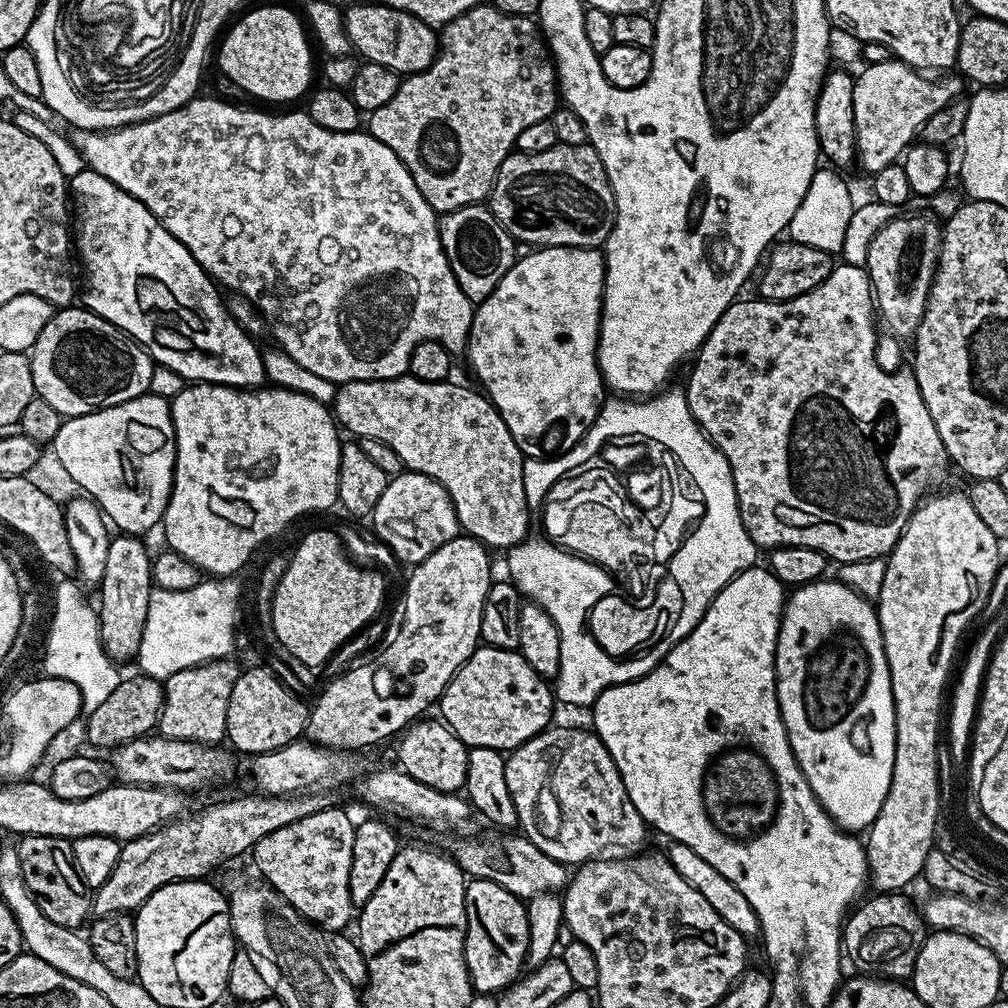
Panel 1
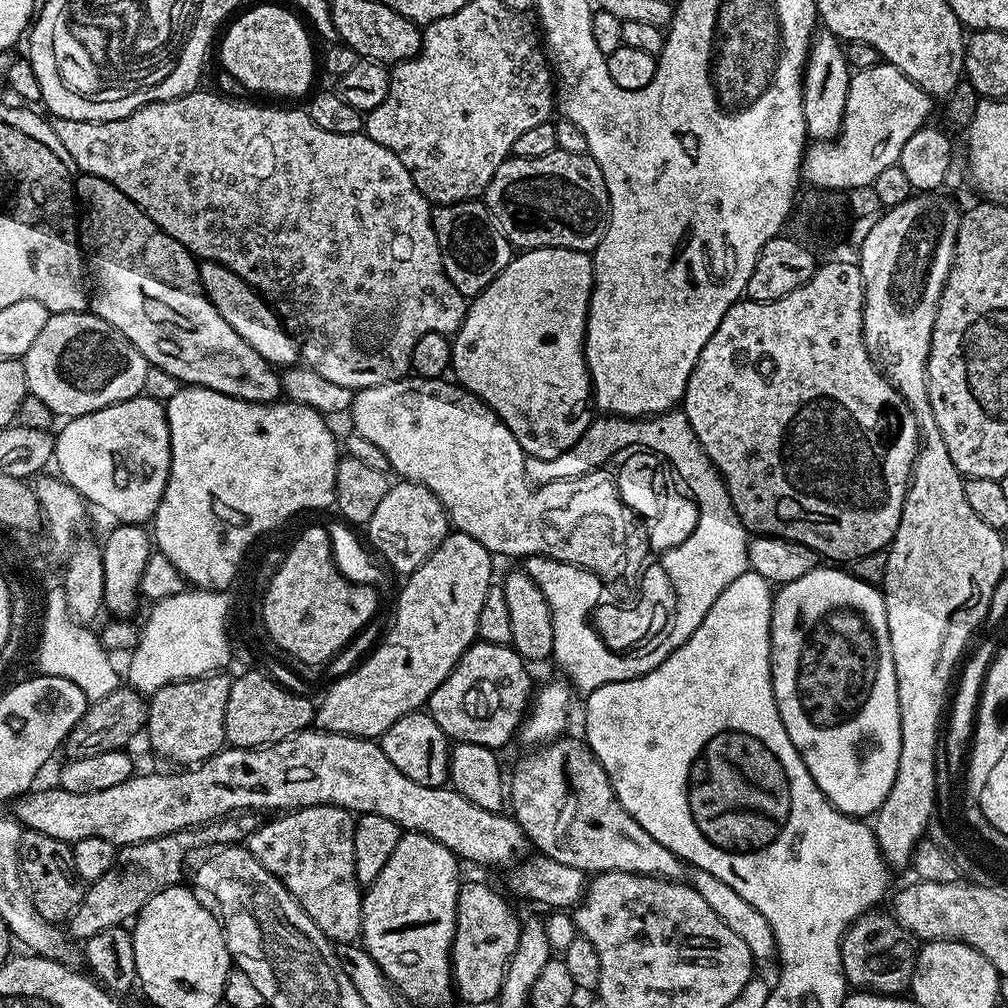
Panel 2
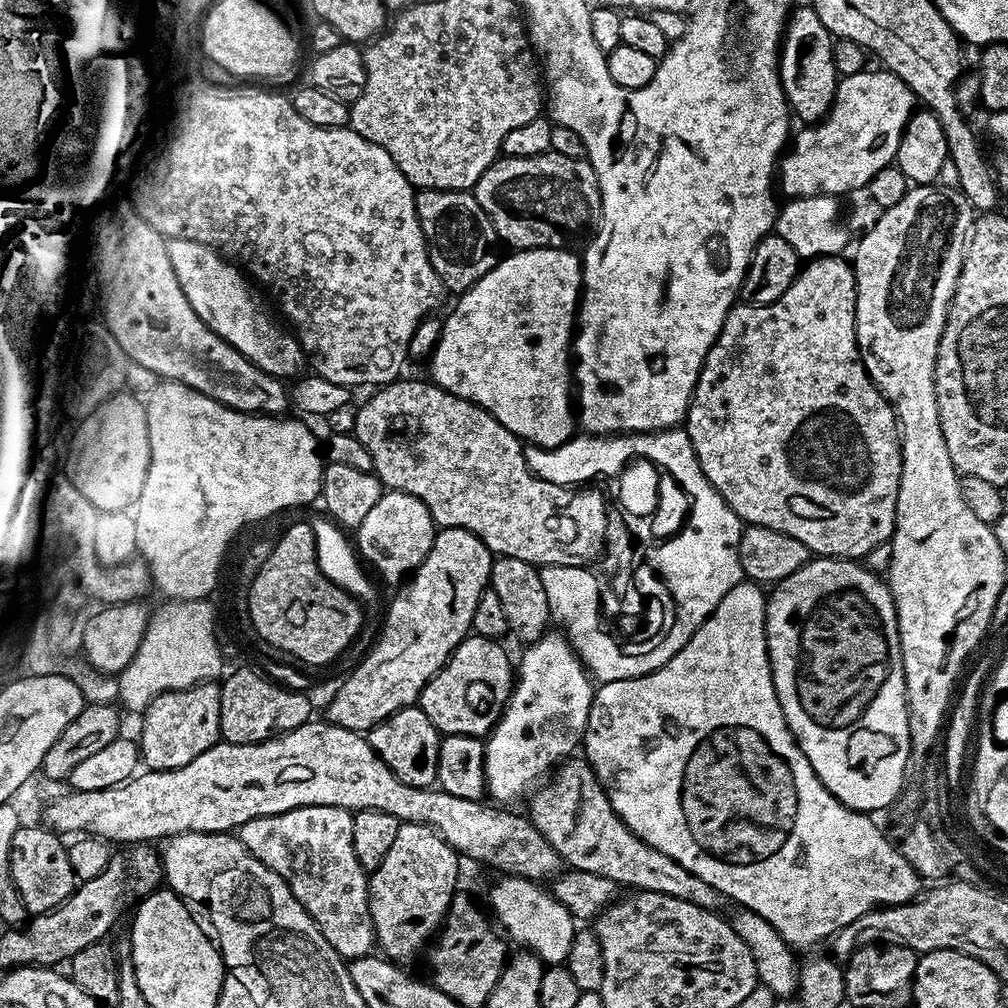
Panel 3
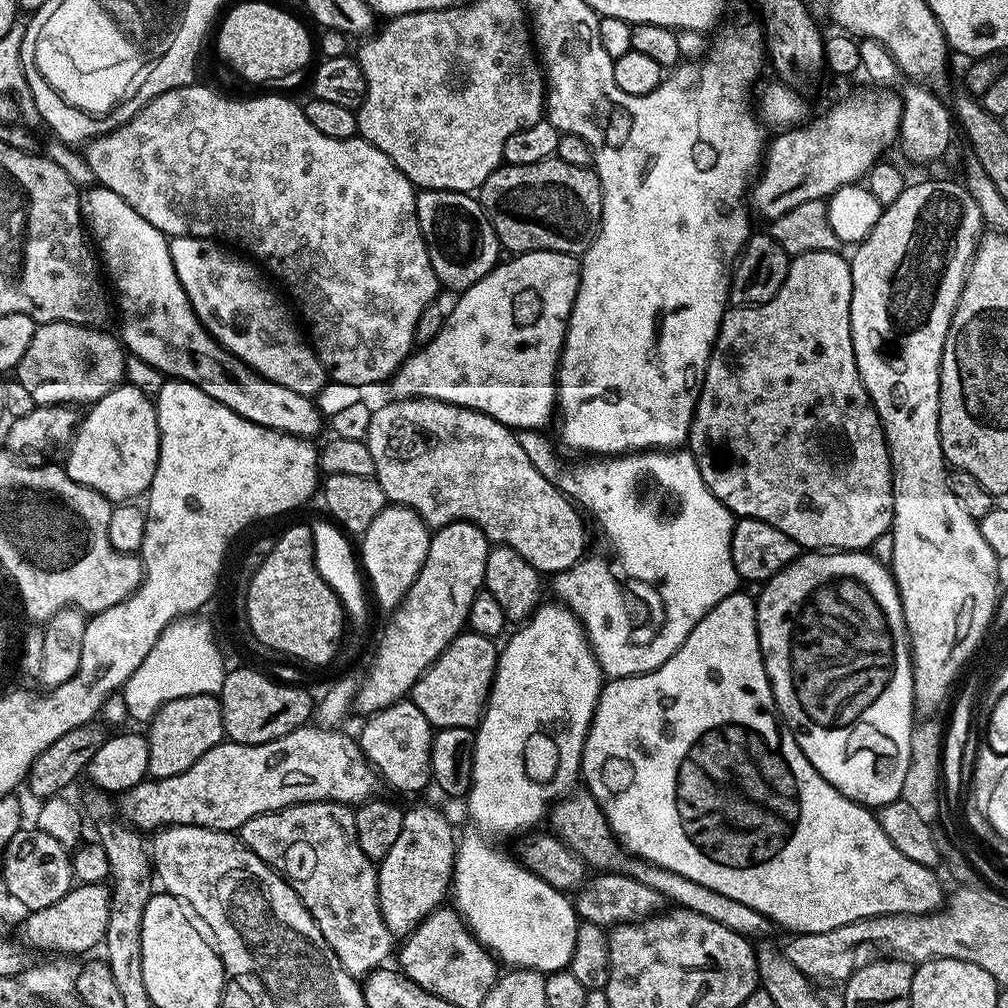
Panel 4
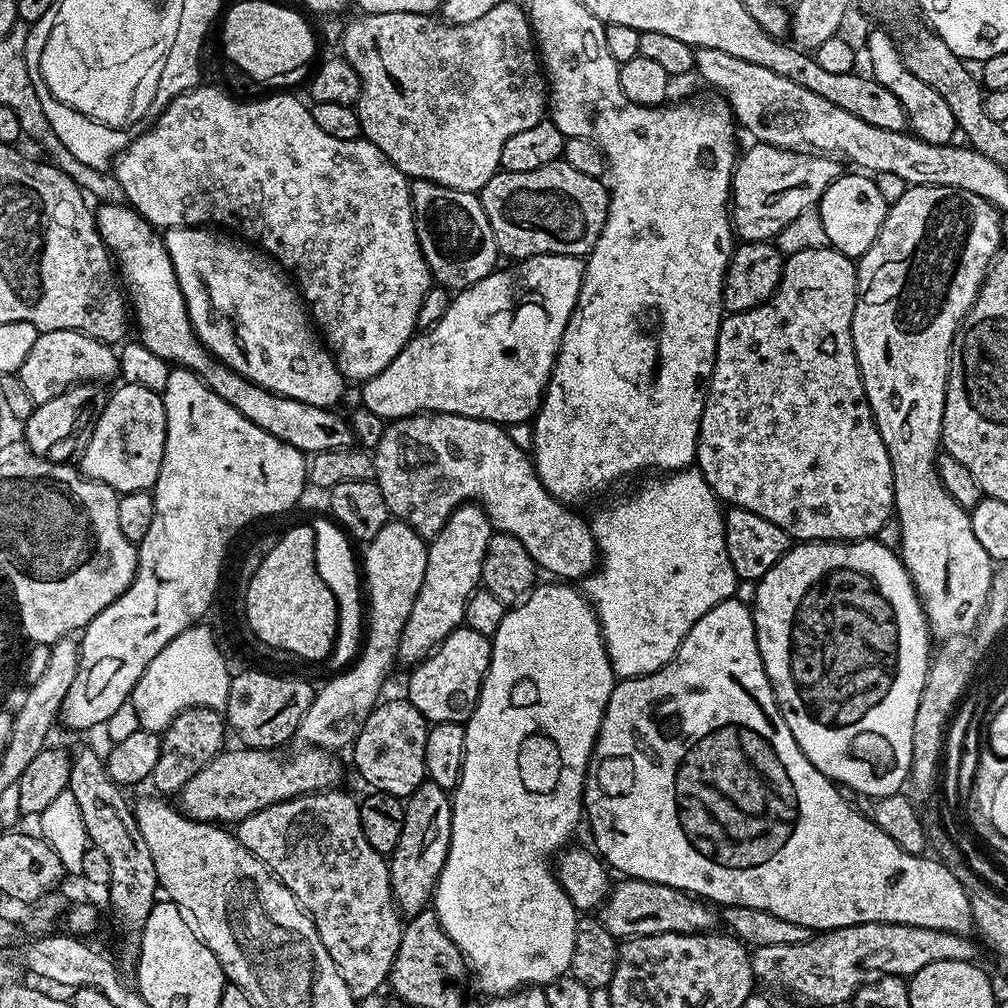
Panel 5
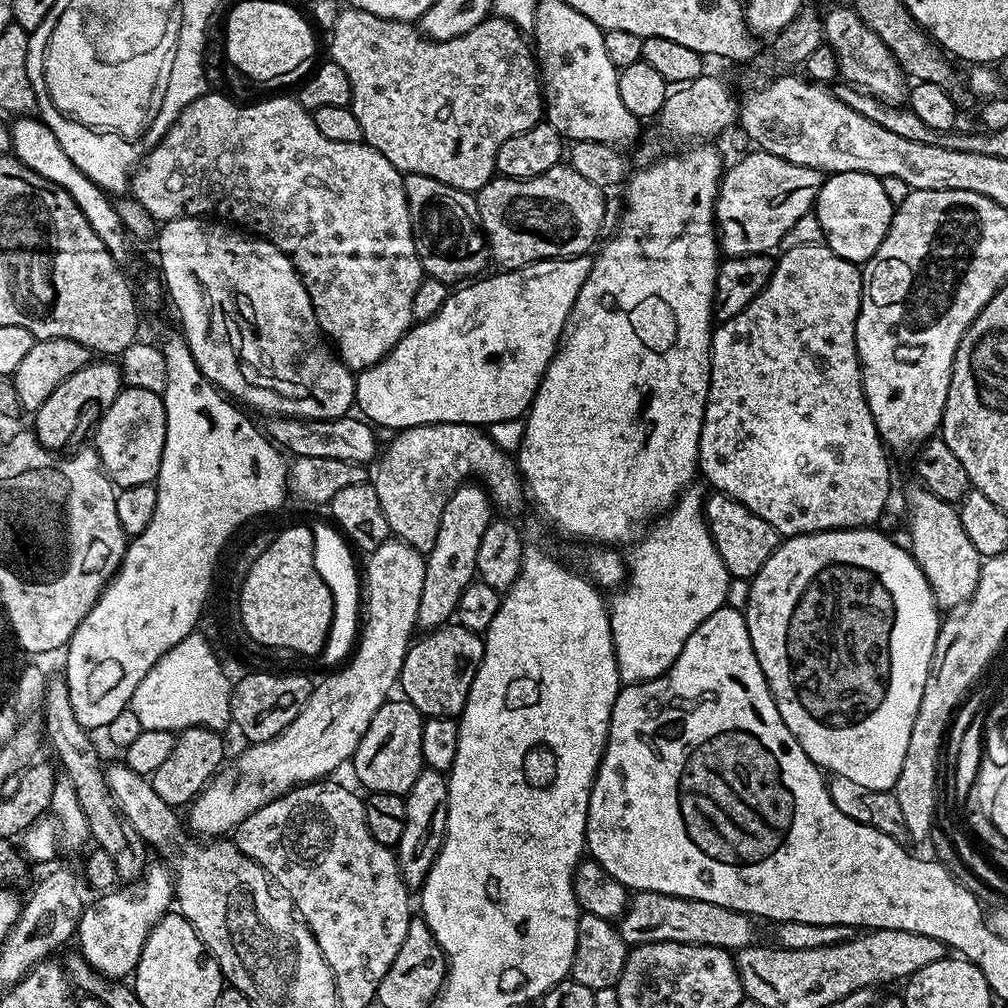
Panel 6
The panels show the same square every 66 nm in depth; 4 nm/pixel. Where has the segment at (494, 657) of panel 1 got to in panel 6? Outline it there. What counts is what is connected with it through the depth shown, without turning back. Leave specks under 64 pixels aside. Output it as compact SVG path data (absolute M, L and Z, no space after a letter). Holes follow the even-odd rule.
M455 622L444 624L423 633L424 637L413 639L402 662L398 688L403 699L410 701L421 716L459 717L463 712L476 671L484 657L481 633L471 632Z

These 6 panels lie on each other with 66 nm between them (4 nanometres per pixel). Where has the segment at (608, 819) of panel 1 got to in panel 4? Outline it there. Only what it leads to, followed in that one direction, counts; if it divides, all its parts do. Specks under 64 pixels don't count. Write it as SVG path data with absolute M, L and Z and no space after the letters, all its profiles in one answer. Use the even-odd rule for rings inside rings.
M576 790L565 795L563 800L557 800L550 808L551 831L570 850L584 859L589 869L599 871L610 871L622 873L628 877L636 878L651 889L658 890L666 900L675 900L677 907L690 909L694 913L702 914L706 918L713 918L727 929L734 930L740 936L747 936L756 940L768 938L776 926L768 916L762 915L753 907L745 906L742 902L735 901L718 891L710 890L701 883L690 882L680 874L674 874L656 864L649 864L648 861L627 853L620 842L613 835L608 826L608 821L598 802L587 790Z

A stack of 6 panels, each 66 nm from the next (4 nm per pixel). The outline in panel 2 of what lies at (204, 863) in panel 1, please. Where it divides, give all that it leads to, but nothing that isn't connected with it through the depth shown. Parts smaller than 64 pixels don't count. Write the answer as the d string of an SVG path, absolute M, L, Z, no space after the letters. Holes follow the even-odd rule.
M233 814L214 820L211 824L190 828L187 832L175 832L150 838L146 842L123 845L117 851L116 860L110 870L106 870L102 878L87 885L86 891L81 895L80 905L66 921L68 936L73 941L83 942L94 938L94 934L102 934L102 930L121 927L125 922L139 916L146 902L154 898L154 894L177 887L181 883L180 871L184 868L184 859L195 848L208 850L213 846L236 846L247 841L248 835L258 827L258 820L254 817L252 814Z

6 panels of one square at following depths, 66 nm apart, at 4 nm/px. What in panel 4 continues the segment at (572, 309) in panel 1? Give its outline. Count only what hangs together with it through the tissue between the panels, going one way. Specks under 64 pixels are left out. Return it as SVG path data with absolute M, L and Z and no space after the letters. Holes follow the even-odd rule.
M521 252L508 259L512 260L506 261L507 259L505 259L503 262L497 263L492 271L484 275L478 282L474 282L474 286L459 293L454 310L442 326L442 330L438 330L438 334L430 343L417 347L412 355L401 364L400 369L393 374L390 381L393 392L391 395L395 399L441 400L470 410L478 410L513 430L547 429L547 424L554 420L554 413L558 408L560 353L564 350L564 335L568 329L568 319L572 313L576 292L580 288L580 260L575 255L566 252Z

